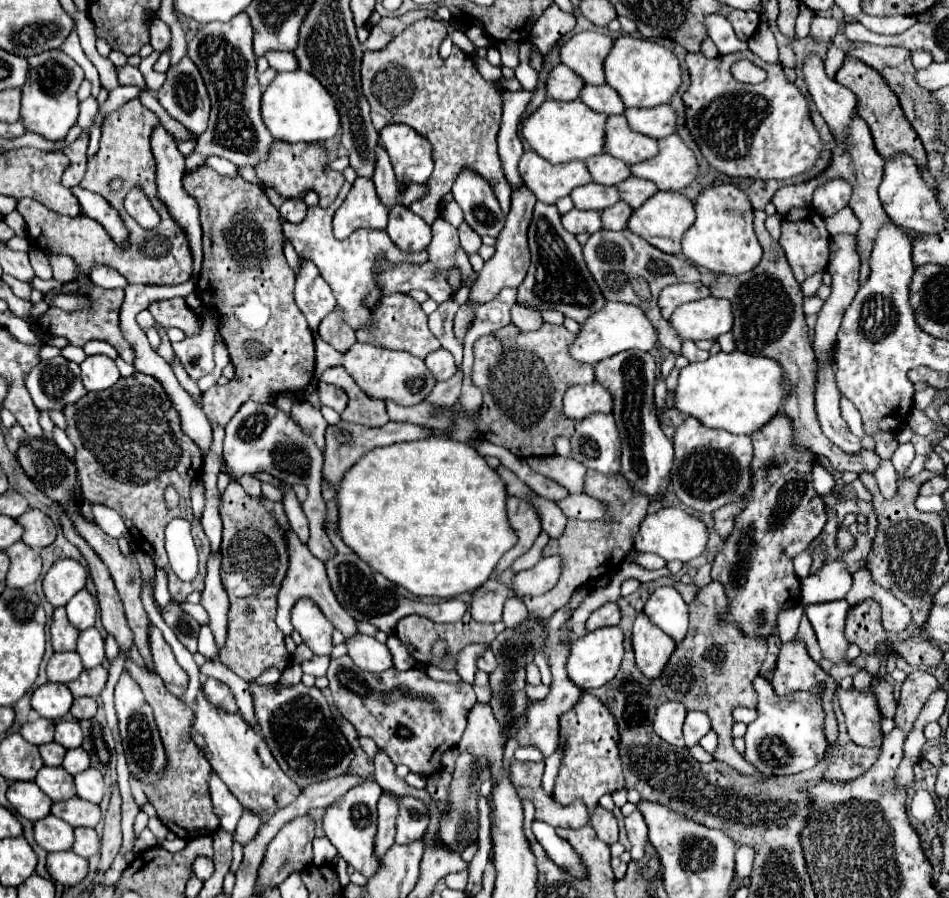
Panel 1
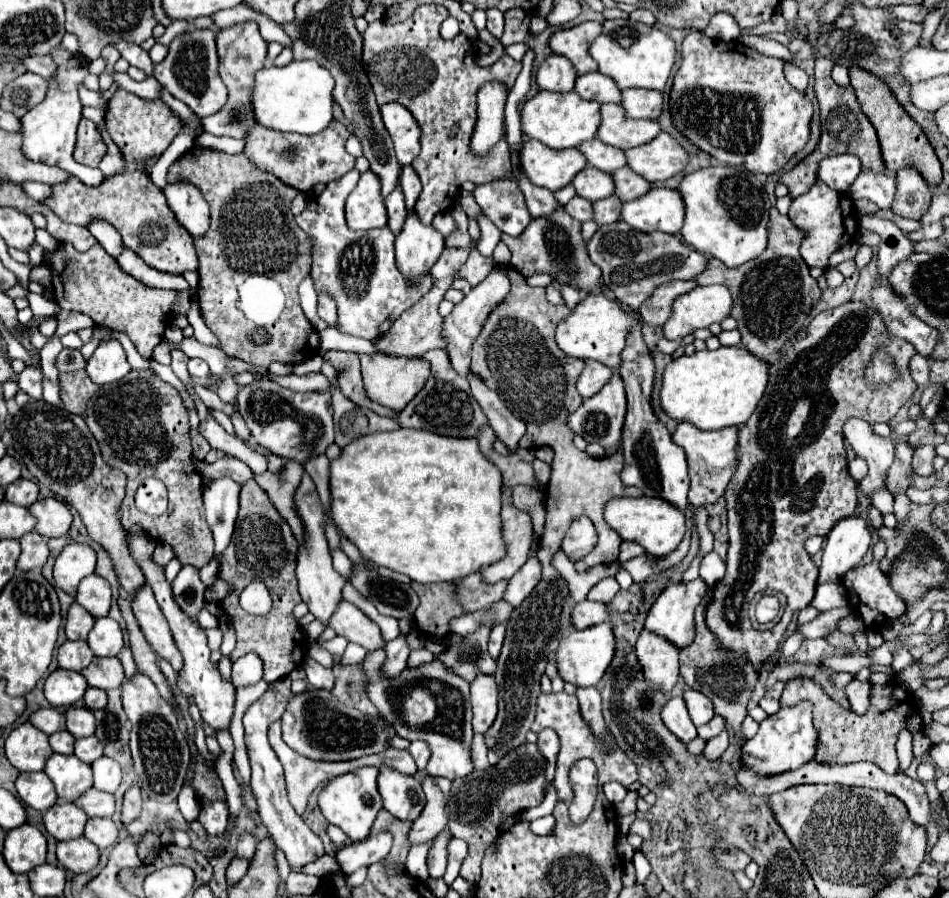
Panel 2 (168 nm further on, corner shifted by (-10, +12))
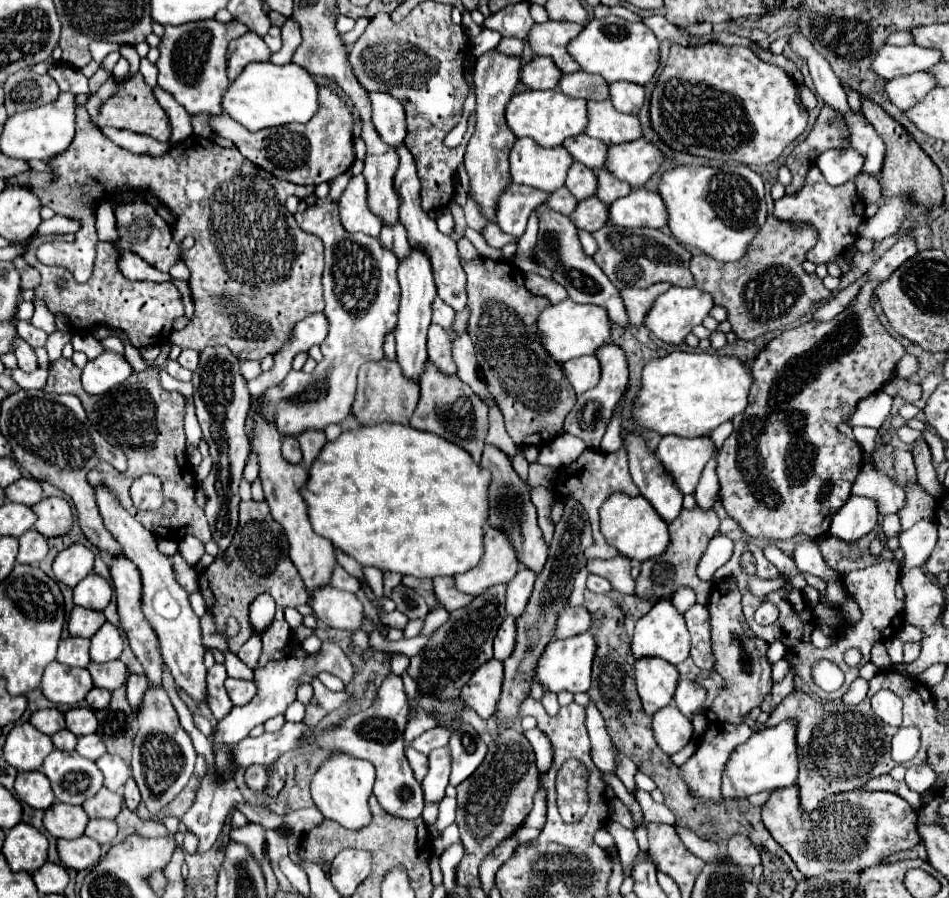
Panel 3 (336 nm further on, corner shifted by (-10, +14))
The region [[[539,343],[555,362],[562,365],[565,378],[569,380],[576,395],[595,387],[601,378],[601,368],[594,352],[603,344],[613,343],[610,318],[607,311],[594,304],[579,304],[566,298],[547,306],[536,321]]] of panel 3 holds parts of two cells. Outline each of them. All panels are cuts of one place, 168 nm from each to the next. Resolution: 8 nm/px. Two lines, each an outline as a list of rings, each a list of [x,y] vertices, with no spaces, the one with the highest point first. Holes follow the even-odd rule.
[[[566,298],[562,302],[547,306],[536,321],[539,343],[555,362],[562,365],[569,359],[591,355],[599,346],[613,343],[610,318],[607,311],[594,304],[579,304]]]
[[[594,354],[569,359],[562,364],[562,370],[577,396],[595,387],[601,378],[599,360]]]

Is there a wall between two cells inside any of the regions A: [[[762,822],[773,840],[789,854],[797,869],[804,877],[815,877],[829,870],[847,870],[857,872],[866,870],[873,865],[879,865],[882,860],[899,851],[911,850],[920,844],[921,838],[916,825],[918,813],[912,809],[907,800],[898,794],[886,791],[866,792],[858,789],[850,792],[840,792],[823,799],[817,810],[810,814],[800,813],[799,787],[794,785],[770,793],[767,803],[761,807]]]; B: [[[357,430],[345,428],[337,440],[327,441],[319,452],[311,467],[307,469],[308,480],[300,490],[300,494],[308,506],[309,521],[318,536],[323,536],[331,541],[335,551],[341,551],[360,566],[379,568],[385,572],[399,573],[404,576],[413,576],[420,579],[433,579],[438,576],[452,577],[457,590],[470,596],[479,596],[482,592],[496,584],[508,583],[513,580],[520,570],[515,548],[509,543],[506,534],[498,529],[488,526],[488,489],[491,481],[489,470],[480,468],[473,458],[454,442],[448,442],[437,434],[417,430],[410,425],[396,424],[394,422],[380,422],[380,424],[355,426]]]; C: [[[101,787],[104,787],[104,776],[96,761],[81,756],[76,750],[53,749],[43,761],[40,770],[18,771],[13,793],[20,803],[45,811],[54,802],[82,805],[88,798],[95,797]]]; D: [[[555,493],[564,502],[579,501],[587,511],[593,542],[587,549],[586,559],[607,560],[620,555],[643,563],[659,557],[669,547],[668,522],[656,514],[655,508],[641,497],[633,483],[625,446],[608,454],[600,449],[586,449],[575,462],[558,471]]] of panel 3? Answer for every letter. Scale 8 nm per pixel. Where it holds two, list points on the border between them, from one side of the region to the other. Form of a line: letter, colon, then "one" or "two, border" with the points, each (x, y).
A: one
B: two, border (486, 523), (483, 527), (482, 555), (474, 566), (452, 577)
C: two, border (39, 770), (50, 784), (54, 801)
D: two, border (639, 495), (629, 496), (615, 492), (597, 510), (599, 531), (618, 554)

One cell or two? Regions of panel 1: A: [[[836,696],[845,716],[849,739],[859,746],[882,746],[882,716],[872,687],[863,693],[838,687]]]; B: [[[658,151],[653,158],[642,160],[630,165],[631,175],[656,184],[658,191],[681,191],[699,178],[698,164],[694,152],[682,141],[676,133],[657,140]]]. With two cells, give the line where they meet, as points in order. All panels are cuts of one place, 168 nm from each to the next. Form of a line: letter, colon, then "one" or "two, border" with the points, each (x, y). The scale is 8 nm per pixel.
A: one
B: one

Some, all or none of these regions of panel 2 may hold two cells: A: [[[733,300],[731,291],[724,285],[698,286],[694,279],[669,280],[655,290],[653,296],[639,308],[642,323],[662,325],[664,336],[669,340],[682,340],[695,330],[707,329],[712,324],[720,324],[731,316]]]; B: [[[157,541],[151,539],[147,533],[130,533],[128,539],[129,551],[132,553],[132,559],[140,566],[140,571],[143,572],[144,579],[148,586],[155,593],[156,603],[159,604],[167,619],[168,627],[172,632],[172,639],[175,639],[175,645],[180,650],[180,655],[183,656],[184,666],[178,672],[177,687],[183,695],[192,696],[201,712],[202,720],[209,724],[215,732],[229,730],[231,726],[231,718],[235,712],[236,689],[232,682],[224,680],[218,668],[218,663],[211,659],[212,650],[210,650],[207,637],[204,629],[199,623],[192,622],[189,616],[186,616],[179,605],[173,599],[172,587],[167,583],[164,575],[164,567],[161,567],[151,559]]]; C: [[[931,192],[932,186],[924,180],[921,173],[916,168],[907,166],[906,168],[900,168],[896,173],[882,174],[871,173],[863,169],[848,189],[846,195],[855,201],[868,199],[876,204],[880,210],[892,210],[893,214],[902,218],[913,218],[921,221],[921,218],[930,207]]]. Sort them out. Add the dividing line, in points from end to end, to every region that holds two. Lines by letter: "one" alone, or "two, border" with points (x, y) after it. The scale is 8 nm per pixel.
A: two, border (697, 287), (681, 294), (673, 302), (671, 315), (663, 325)
B: one
C: two, border (894, 173), (895, 191), (890, 205), (891, 209)

